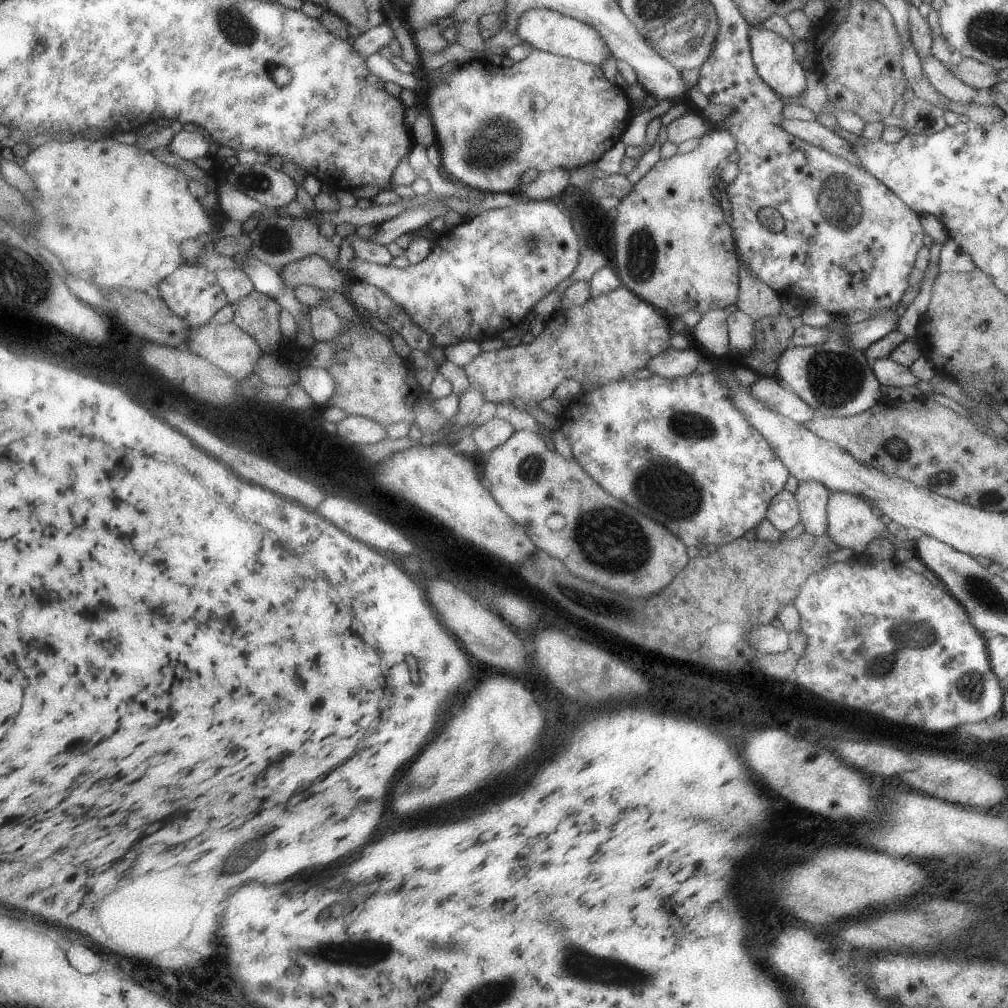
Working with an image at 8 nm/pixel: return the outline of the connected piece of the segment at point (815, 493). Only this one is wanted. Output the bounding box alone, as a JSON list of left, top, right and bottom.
[793,481,831,536]

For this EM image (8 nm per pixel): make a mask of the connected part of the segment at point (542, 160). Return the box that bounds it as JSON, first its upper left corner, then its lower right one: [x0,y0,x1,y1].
[428,48,633,194]

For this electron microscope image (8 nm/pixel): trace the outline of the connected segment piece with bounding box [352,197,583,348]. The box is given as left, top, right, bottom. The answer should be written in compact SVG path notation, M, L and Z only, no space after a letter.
M523 198L516 205L505 207L502 209L487 210L484 214L475 216L470 221L465 221L461 225L457 226L451 231L447 231L439 237L439 240L435 244L435 251L421 264L411 264L406 269L396 268L396 266L380 266L380 264L366 262L366 260L357 258L358 260L352 265L352 274L354 279L370 282L383 290L386 290L398 304L402 304L407 309L408 313L412 314L412 317L432 334L435 338L435 342L438 346L446 348L453 346L454 341L457 343L466 340L480 340L496 339L502 336L506 330L520 330L520 327L536 310L536 304L542 302L546 296L552 294L560 282L564 282L567 278L572 279L575 273L580 267L580 262L583 260L583 248L582 238L578 232L578 226L574 220L570 218L568 212L563 210L563 207L558 206L557 200L535 200L529 198Z

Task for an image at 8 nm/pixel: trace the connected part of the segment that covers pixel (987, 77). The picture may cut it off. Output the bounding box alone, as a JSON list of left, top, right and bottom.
[949,57,1000,89]

